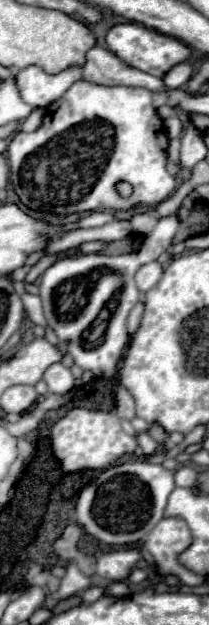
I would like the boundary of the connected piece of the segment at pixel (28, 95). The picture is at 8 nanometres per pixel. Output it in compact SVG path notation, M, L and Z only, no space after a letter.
M71 65L57 75L49 75L39 67L27 67L17 73L17 85L21 89L21 97L31 107L47 107L53 101L61 99L67 89L83 77L83 67Z

